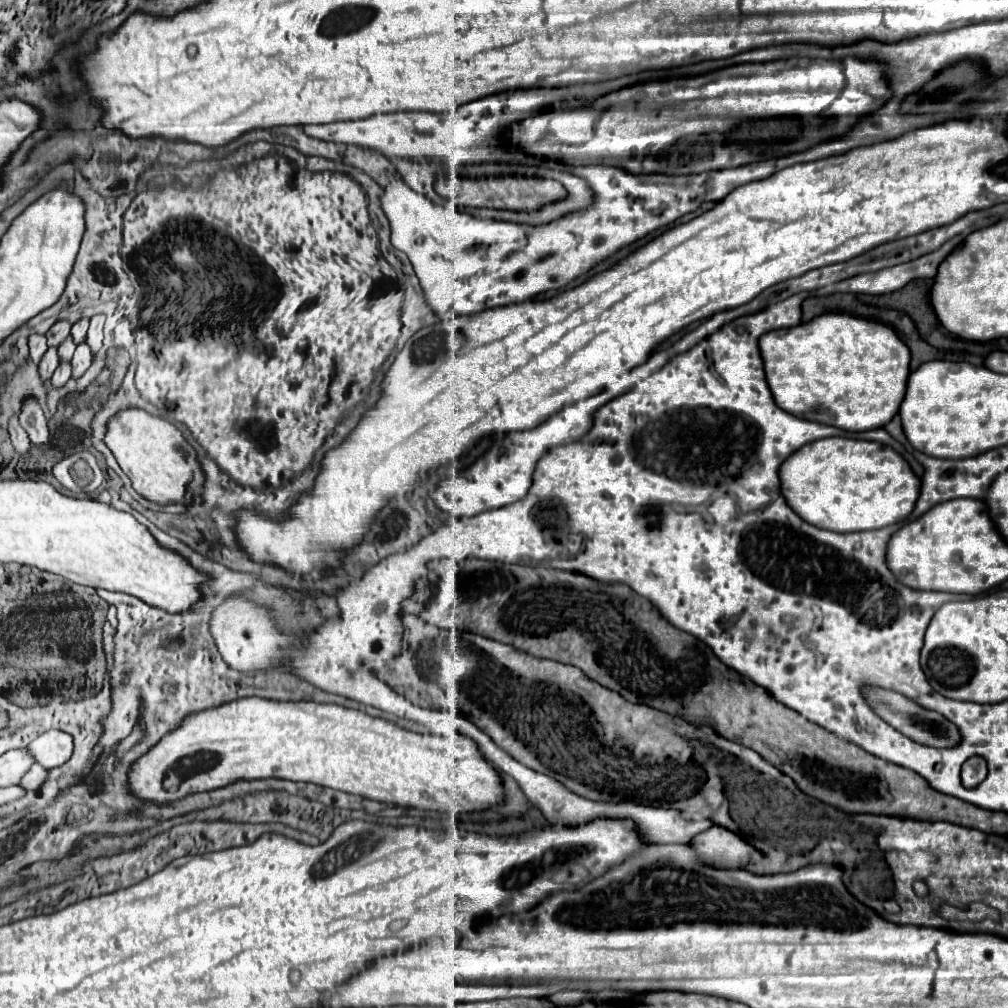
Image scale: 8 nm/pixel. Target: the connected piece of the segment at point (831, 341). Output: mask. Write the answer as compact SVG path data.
M826 312L810 322L780 328L766 332L760 338L760 352L764 352L764 372L774 402L788 414L818 422L826 426L836 426L850 432L864 432L882 428L888 424L904 398L906 380L908 380L908 366L910 366L910 350L908 346L884 324L856 318L842 312Z

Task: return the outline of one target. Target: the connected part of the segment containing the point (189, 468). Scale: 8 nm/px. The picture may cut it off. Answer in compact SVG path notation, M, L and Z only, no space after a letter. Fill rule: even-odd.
M132 408L120 412L108 422L108 434L104 438L120 468L132 480L134 490L160 506L182 504L188 506L202 490L206 474L198 462L196 450L184 440L182 432L164 418L152 416L146 410Z

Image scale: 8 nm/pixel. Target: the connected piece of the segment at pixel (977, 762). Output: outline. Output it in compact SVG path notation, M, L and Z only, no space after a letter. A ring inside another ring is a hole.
M970 758L962 766L962 784L966 788L976 788L986 778L986 762L982 758Z

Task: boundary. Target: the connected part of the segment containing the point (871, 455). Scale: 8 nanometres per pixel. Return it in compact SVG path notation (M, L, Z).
M822 438L798 448L780 466L780 492L798 516L822 530L878 530L902 522L918 500L918 478L890 446L852 438Z

